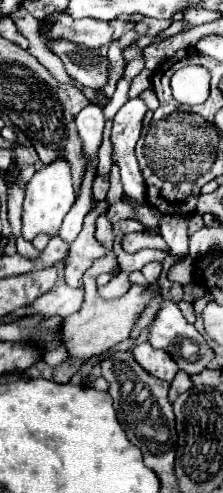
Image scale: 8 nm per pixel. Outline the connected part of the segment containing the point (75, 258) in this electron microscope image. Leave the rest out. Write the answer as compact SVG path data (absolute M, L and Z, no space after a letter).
M106 200L96 202L96 206L84 218L84 226L82 226L78 238L72 242L68 258L64 260L62 273L64 273L63 277L68 286L74 286L74 288L82 286L82 274L92 266L94 260L98 260L98 258L102 258L106 254L106 248L94 236L96 218L106 214L106 210L108 210Z

